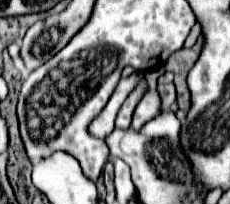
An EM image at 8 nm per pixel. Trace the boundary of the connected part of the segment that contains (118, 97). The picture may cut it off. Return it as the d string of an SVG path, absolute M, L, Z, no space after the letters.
M135 73L127 79L121 79L115 93L111 95L109 103L103 107L103 111L89 123L89 133L93 137L99 139L107 139L107 135L111 135L111 131L115 129L115 117L123 105L123 101L127 99L127 95L133 91L133 87L137 85L137 81L141 79L141 73Z

